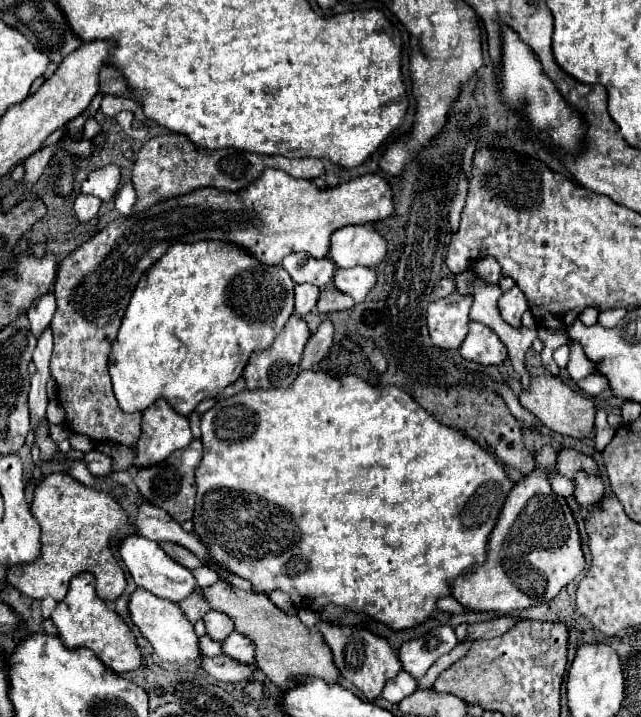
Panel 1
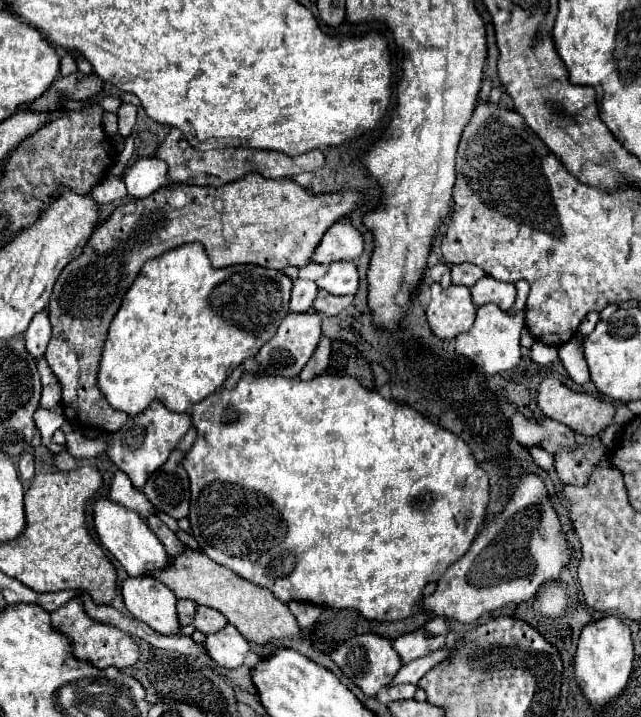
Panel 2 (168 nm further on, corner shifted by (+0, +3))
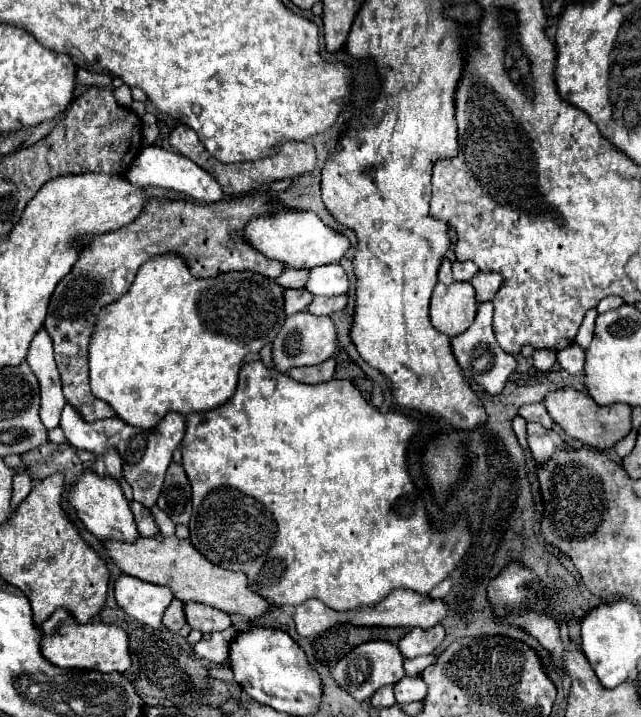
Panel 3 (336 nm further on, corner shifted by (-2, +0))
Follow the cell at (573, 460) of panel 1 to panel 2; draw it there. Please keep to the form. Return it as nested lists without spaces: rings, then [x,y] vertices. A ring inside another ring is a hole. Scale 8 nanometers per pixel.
[[[515,413],[511,417],[511,431],[513,437],[521,445],[541,445],[547,453],[555,455],[561,449],[575,449],[575,433],[565,427],[563,423],[557,423],[549,417],[543,417],[543,423],[525,419],[523,413]]]

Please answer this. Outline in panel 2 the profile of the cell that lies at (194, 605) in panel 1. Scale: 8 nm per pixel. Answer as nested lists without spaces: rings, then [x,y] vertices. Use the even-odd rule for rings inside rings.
[[[179,599],[177,601],[177,615],[179,615],[179,623],[181,625],[191,625],[195,619],[195,609],[197,603],[191,599]]]

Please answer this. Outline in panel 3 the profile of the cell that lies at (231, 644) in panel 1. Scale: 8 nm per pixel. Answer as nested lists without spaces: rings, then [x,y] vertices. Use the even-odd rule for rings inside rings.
[[[227,628],[223,632],[211,632],[211,634],[203,634],[203,638],[193,644],[193,650],[199,658],[205,658],[209,662],[215,664],[225,664],[229,660],[229,640],[233,640],[235,636],[235,628]]]

